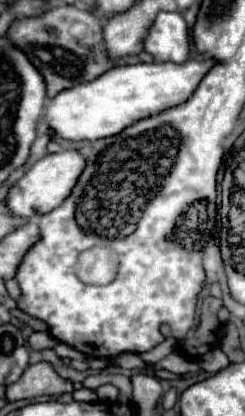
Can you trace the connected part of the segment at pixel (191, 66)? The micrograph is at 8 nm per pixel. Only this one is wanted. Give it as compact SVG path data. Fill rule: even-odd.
M190 59L186 63L136 63L122 65L106 71L90 83L76 85L58 93L52 103L46 107L46 119L56 131L56 137L82 141L82 139L102 139L118 135L122 129L134 125L142 117L152 117L162 109L182 105L188 101L202 77L214 67L214 59Z

